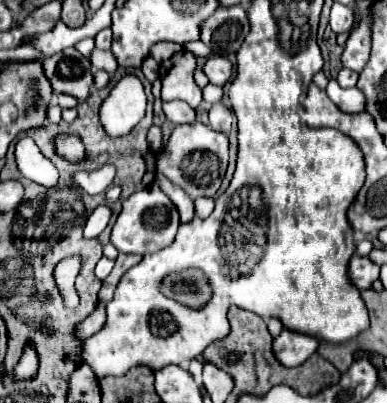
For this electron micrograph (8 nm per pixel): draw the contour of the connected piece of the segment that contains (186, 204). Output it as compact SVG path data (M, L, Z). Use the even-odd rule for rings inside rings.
M161 173L155 177L155 181L157 181L157 185L169 195L169 199L175 203L175 207L179 209L181 221L183 221L183 223L191 221L193 215L195 215L195 207L193 207L193 201L189 199L189 195L187 195L181 187L173 185L173 183L171 183L165 175L161 175Z

